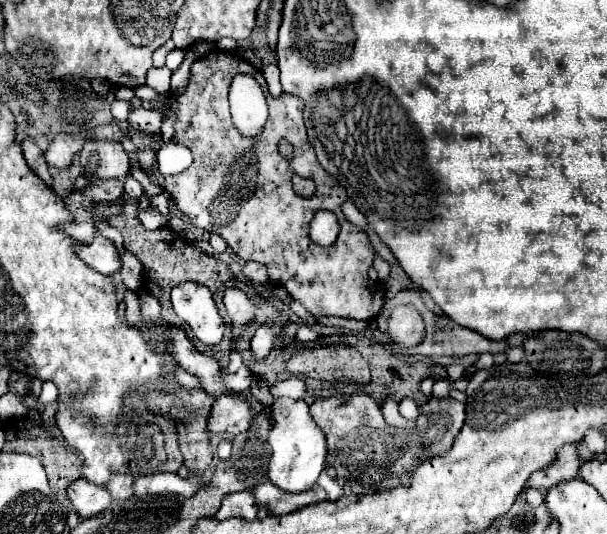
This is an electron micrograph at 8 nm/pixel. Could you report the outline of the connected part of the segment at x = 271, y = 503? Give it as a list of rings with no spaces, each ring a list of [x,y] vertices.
[[[266,481],[266,483],[258,483],[252,489],[252,493],[256,497],[258,507],[266,509],[270,515],[286,515],[300,507],[326,501],[326,491],[322,491],[322,487],[318,487],[318,485],[314,485],[312,489],[302,491],[302,493],[286,493],[286,491],[278,489],[274,483]]]

